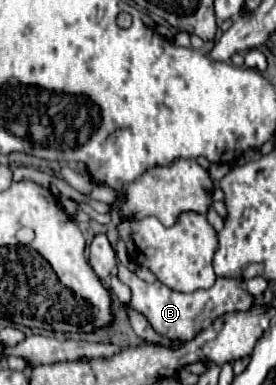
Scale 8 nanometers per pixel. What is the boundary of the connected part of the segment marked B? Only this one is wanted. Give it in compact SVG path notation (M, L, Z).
M118 264L118 278L132 290L132 298L128 302L130 308L140 312L158 334L164 334L168 338L190 340L190 336L198 336L198 332L202 332L202 328L210 326L216 318L220 318L228 312L248 310L254 302L254 298L242 288L242 282L234 280L234 278L218 278L212 288L196 290L190 294L170 290L168 286L164 286L158 280L154 284L148 284L144 280L140 280L134 272L124 268L122 264Z

